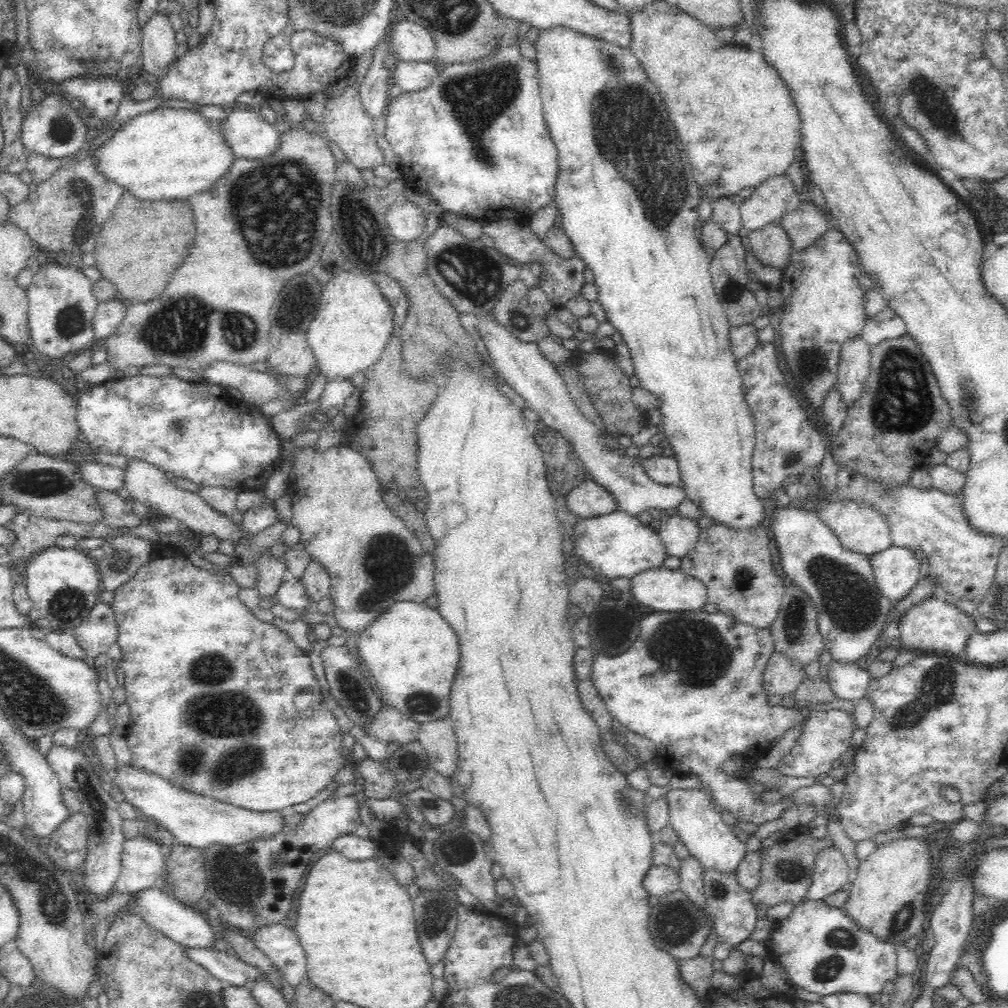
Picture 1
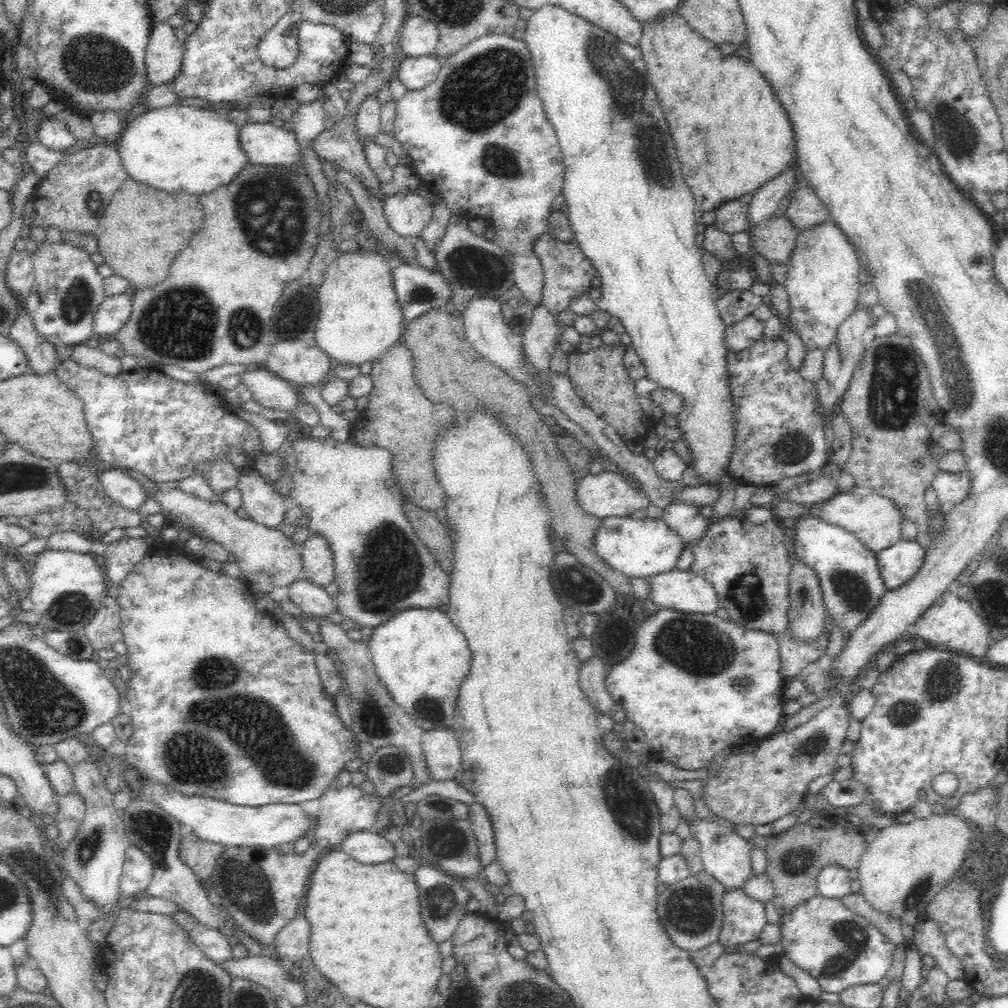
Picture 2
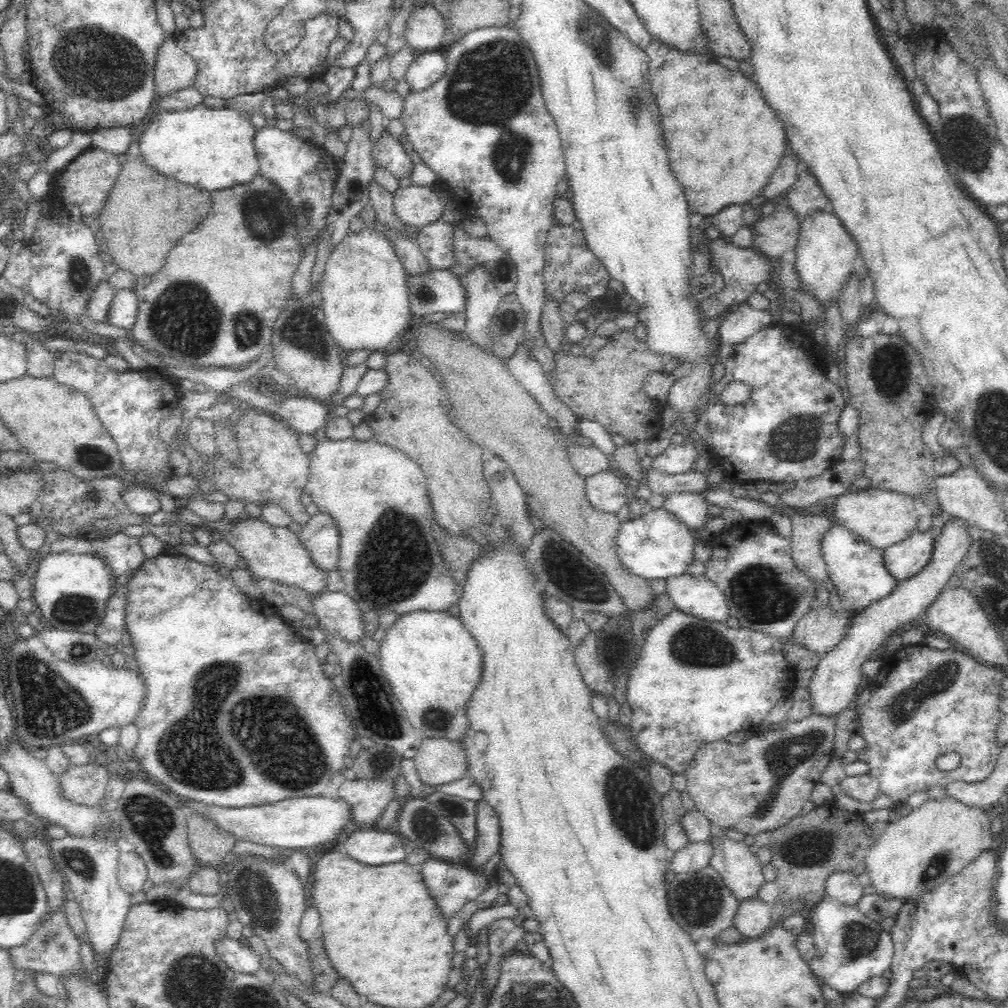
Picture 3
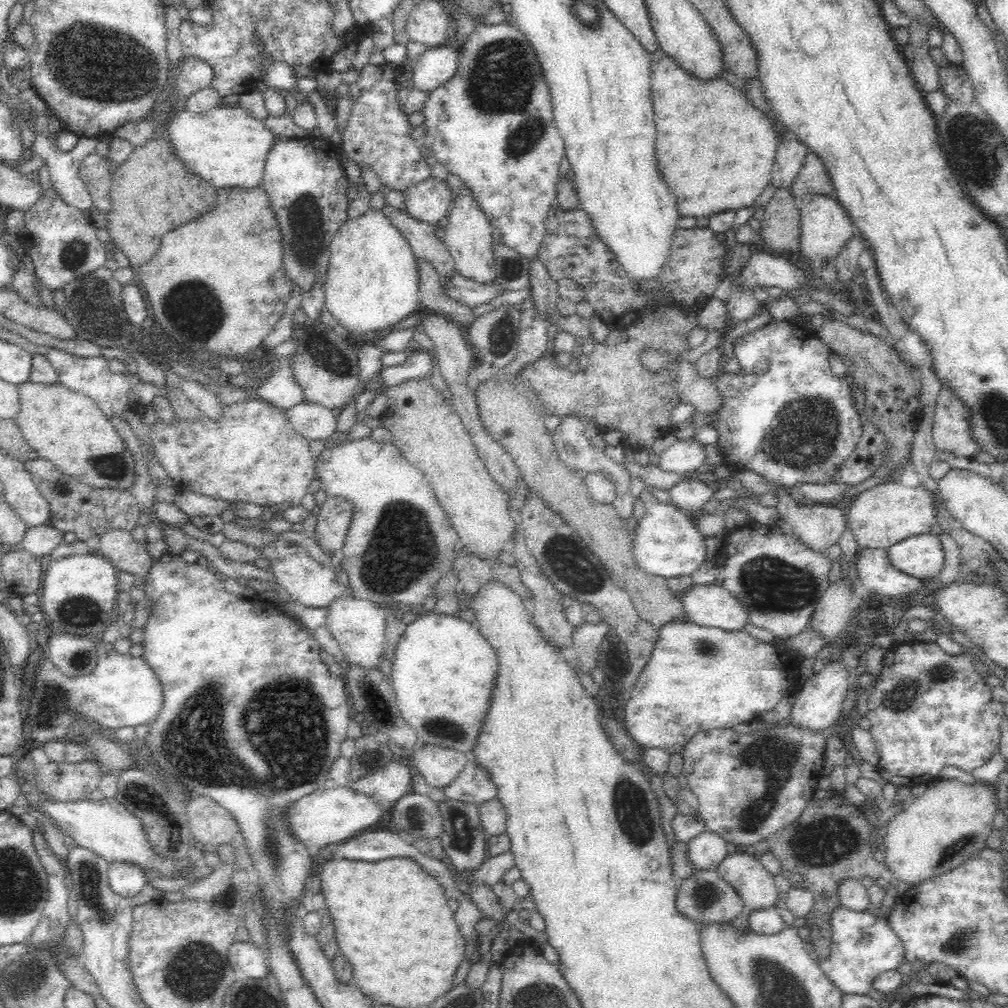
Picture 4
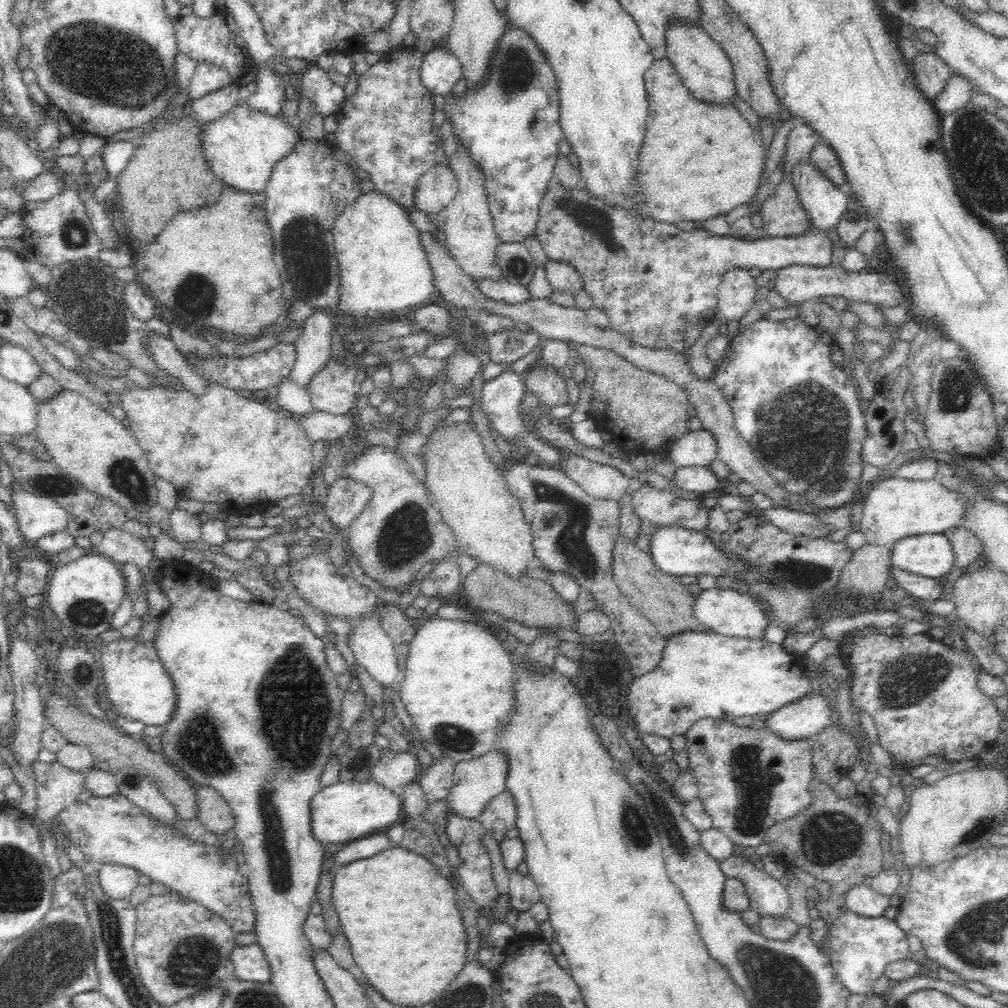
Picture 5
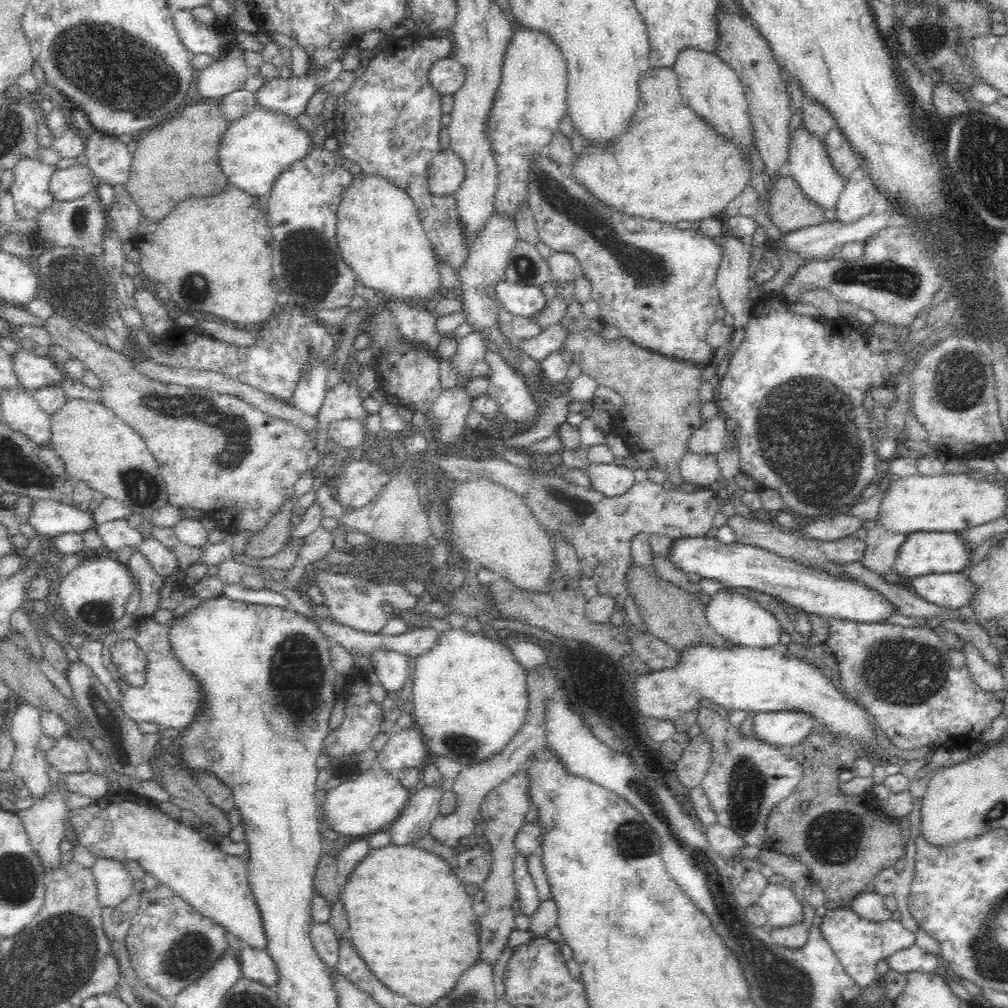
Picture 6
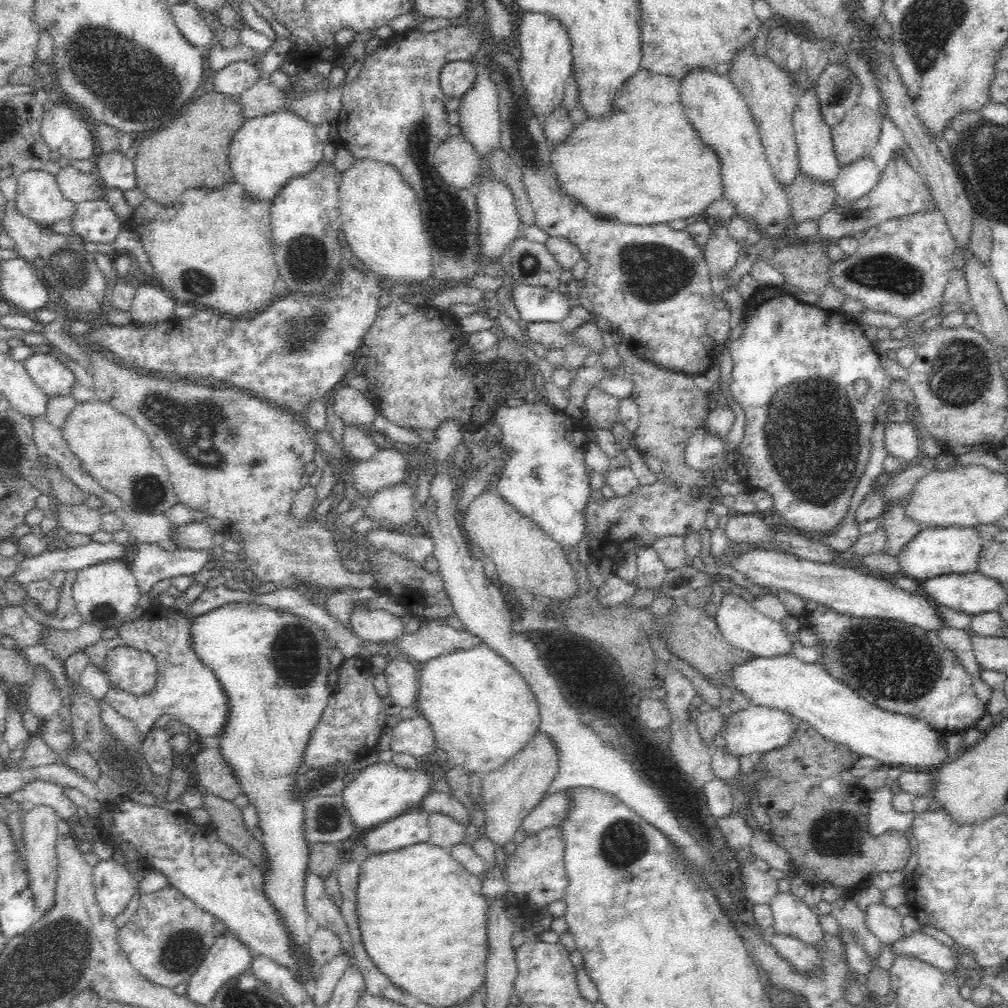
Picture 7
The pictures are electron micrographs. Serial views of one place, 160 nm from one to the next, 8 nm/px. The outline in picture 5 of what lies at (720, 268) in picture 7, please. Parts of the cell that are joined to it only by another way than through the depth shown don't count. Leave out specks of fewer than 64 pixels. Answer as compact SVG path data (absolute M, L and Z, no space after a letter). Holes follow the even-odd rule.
M728 269L717 292L719 317L740 321L754 306L756 294L755 278L750 277L747 269Z

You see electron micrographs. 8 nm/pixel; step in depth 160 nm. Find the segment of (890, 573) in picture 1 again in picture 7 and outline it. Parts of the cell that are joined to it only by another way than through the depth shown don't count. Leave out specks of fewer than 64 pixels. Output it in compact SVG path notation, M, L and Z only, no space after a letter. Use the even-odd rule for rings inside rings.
M960 525L924 526L896 555L901 574L909 578L926 580L936 576L964 574L978 571L984 539L975 527Z

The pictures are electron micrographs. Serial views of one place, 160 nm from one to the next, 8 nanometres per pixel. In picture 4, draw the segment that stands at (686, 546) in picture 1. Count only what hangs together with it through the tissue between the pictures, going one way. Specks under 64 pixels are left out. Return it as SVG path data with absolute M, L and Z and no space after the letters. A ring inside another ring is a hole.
M699 478L682 480L674 488L668 490L672 505L684 510L688 516L694 519L700 514L703 504L709 502L715 496L715 490Z

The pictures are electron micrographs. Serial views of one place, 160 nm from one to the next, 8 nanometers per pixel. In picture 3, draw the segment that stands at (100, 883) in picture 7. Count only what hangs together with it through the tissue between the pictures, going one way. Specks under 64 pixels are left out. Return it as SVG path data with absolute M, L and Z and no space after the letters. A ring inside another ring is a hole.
M126 852L118 855L118 870L116 873L119 887L128 895L141 894L142 886L147 878L147 868L144 860L136 852Z

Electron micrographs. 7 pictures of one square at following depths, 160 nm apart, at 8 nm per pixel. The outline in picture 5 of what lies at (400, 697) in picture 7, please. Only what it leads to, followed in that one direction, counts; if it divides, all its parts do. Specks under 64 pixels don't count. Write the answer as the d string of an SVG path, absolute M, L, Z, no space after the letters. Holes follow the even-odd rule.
M379 614L353 623L347 638L354 658L383 689L397 687L403 670L398 666L393 640L380 628Z

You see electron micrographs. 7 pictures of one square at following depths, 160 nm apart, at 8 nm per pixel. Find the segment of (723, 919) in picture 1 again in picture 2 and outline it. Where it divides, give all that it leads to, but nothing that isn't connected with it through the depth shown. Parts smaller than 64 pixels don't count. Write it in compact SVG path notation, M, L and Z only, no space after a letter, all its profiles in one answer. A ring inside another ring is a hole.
M726 890L722 906L724 922L719 940L726 947L741 945L762 934L768 922L762 901L748 896L744 890Z

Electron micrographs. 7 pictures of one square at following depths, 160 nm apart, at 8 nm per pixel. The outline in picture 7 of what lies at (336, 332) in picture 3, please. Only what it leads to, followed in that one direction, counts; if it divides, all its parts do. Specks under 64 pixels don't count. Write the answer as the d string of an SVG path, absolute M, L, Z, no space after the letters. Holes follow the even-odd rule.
M354 157L352 166L341 172L338 190L343 237L363 266L389 279L392 285L421 285L432 279L432 256L426 236L423 235L420 202L416 191L394 165L374 157Z

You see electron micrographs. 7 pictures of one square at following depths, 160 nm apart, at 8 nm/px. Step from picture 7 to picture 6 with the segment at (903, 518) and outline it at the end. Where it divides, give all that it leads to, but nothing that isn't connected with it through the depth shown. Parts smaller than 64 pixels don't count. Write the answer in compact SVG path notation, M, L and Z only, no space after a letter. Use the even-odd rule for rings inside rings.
M876 522L873 528L868 530L866 537L866 552L862 557L862 563L880 574L888 572L894 565L907 534L892 532L882 523Z

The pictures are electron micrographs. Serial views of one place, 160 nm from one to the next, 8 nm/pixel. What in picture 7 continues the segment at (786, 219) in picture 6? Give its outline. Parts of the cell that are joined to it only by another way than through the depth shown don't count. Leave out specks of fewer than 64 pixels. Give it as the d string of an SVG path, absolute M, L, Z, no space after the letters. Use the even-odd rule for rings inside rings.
M802 170L796 176L794 184L784 186L797 225L818 221L840 201L834 186L832 181L814 179Z

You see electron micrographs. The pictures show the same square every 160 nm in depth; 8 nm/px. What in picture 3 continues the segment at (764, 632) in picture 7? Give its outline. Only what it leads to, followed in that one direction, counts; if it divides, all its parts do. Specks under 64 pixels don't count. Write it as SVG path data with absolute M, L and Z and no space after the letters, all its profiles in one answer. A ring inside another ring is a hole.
M705 575L672 576L666 580L666 594L684 614L722 624L730 618L724 593Z

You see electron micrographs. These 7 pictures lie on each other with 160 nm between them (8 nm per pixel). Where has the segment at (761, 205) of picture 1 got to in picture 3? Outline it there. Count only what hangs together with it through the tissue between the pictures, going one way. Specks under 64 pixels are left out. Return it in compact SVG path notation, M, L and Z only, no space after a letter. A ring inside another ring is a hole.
M790 150L782 155L768 184L763 187L761 195L764 196L765 199L774 202L774 198L777 194L787 192L798 180L798 164L800 164L800 162L801 160L796 154Z

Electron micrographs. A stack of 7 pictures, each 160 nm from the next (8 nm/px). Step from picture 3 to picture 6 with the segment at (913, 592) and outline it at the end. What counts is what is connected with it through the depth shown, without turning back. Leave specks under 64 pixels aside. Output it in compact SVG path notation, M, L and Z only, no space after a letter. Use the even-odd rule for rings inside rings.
M758 712L751 716L754 739L781 750L802 742L815 726L808 715L800 712Z

